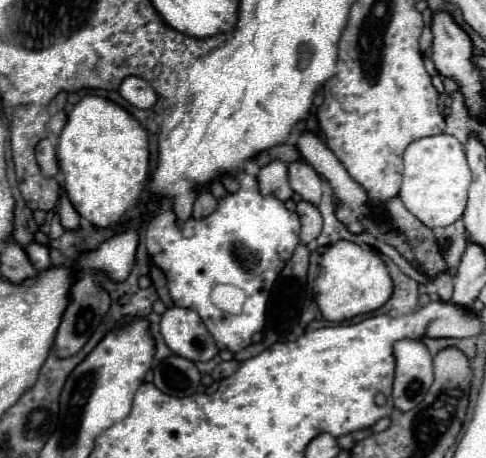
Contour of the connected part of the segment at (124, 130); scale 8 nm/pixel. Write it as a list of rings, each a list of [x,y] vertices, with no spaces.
[[[88,94],[68,112],[66,126],[58,136],[58,164],[64,174],[64,190],[76,212],[86,218],[90,224],[98,228],[108,228],[120,222],[120,218],[130,210],[144,188],[144,182],[149,178],[149,139],[147,131],[140,122],[130,116],[122,106],[114,104],[108,98]]]

